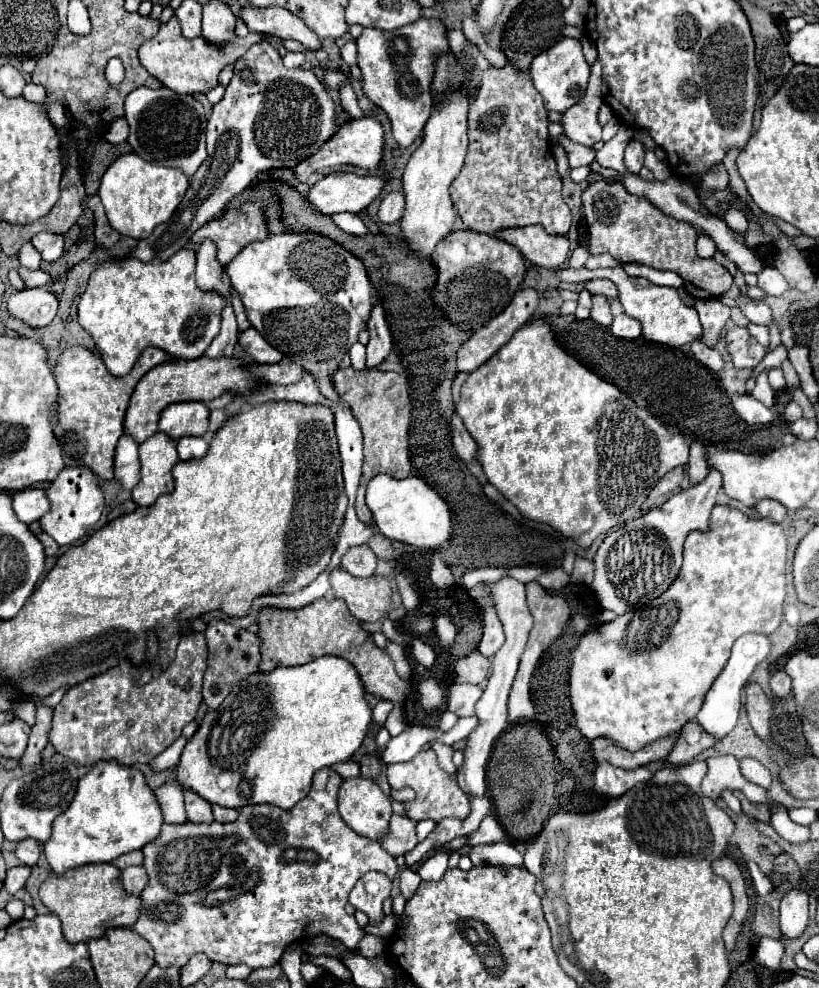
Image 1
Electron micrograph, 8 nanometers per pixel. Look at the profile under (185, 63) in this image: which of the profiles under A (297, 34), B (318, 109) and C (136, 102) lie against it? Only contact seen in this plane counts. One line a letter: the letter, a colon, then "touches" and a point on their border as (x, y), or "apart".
A: touches (258, 32)
B: touches (247, 50)
C: touches (176, 91)

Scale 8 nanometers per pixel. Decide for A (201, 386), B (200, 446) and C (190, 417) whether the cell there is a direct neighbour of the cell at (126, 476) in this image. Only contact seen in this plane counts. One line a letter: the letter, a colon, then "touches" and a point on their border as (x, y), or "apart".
A: touches (133, 436)
B: apart
C: apart

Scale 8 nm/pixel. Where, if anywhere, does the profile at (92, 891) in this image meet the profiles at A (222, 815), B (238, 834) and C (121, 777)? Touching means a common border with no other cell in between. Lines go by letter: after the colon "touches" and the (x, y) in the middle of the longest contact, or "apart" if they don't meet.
A: apart
B: touches (138, 911)
C: touches (79, 865)

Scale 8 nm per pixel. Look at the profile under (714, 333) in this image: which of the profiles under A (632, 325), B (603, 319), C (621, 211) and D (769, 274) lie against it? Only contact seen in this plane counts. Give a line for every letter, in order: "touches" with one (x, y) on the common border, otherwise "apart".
A: apart
B: apart
C: touches (708, 299)
D: apart

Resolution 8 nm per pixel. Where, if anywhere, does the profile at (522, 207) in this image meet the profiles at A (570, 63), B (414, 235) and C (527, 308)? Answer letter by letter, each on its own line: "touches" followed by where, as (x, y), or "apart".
A: touches (537, 91)
B: touches (463, 161)
C: apart

